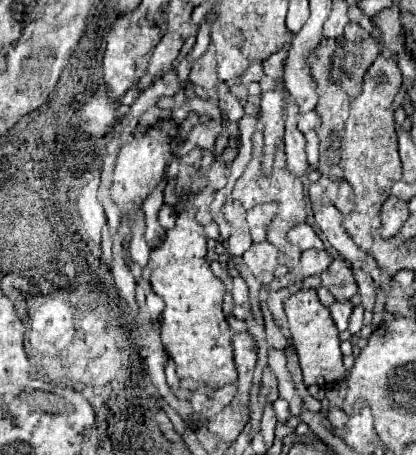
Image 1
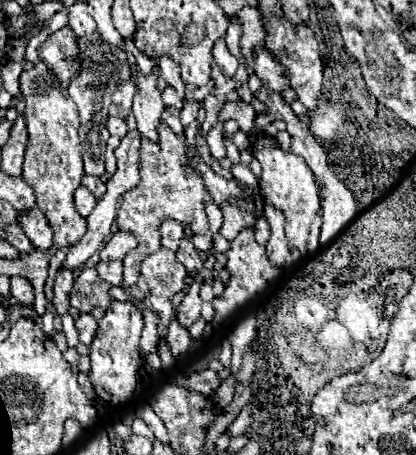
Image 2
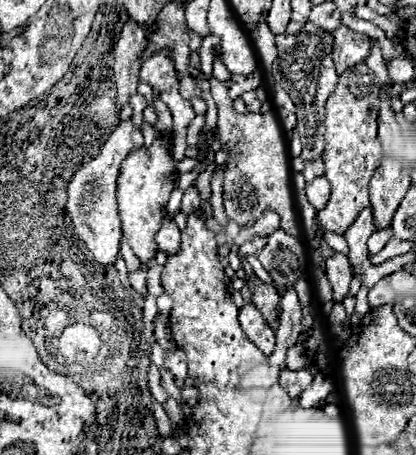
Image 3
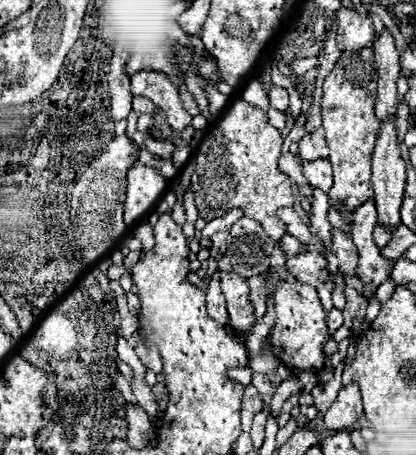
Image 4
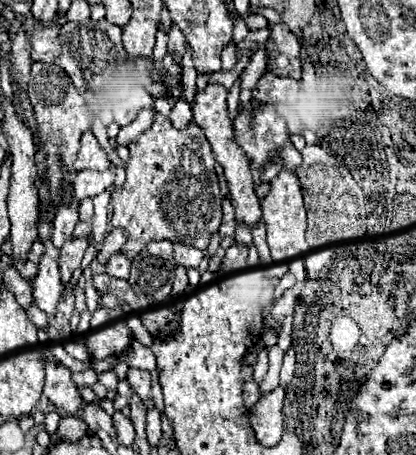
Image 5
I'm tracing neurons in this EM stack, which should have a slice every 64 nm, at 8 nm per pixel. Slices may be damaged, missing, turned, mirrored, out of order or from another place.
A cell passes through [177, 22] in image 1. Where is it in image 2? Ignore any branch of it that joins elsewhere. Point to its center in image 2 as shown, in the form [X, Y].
[251, 20]

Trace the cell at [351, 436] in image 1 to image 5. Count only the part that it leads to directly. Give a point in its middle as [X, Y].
[58, 387]

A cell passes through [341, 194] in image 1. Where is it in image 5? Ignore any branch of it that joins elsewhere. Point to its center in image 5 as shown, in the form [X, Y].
[86, 184]

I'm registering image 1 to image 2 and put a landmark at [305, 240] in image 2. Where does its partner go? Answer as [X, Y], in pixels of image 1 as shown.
[123, 227]

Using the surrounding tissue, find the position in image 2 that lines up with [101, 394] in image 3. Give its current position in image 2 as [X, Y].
[313, 385]

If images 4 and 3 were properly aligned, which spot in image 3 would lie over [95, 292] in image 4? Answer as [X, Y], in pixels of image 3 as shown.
[120, 300]

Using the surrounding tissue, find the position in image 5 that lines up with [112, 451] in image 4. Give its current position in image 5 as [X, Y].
[290, 450]

